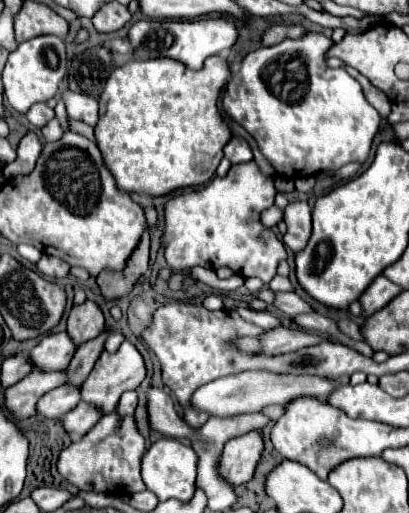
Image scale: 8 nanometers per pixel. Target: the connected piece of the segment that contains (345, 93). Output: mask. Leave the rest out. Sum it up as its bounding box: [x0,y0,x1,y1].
[223,32,381,176]

